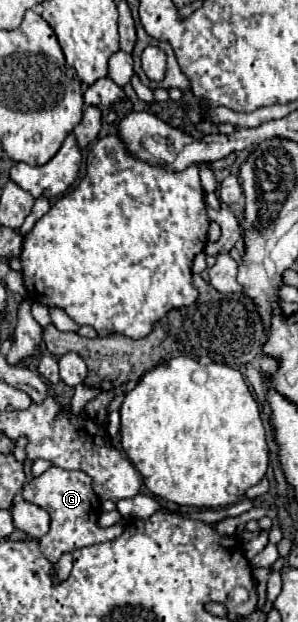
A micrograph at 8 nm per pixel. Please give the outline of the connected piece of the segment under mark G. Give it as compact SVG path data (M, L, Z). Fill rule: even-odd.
M51 466L47 472L43 472L41 476L33 478L31 482L27 482L23 486L23 498L27 502L47 510L51 516L49 532L43 538L37 538L37 542L39 542L43 556L53 564L53 582L55 584L63 582L55 572L55 564L59 562L59 558L63 554L75 552L77 548L83 548L89 544L115 540L121 534L119 528L117 530L115 528L101 528L97 524L99 512L101 512L101 500L95 496L95 492L91 488L91 478L81 470L63 470L63 468Z

